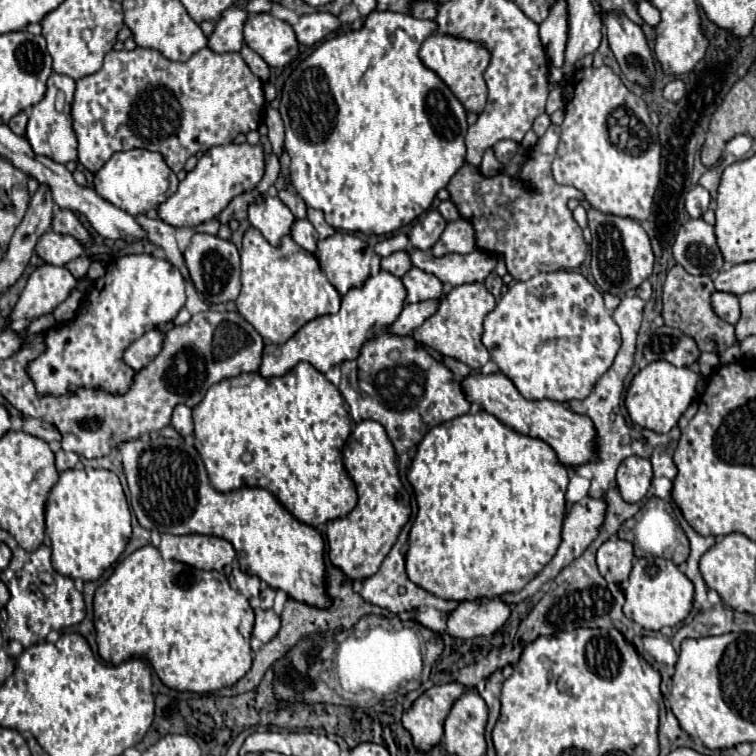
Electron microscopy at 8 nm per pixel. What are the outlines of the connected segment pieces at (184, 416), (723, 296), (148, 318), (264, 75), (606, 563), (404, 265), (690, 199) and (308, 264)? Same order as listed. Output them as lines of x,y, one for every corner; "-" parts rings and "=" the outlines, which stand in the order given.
177,405
177,407
175,407
175,411
173,411
171,425
175,427
175,431
177,431
181,437
193,435
193,419
191,419
191,409
189,409
189,407
185,407
185,405
=
715,291
713,293
713,309
717,311
717,315
721,319
725,319
731,325
737,325
739,317
741,317
741,309
739,309
739,299
735,295
729,293
721,293
=
147,253
113,259
107,265
105,277
95,279
89,287
79,315
73,321
45,333
47,349
33,363
29,363
29,375
39,395
63,395
65,391
73,391
73,387
109,387
109,391
125,391
125,387
129,387
129,379
135,375
135,371
121,359
125,347
151,327
161,327
173,321
185,301
185,279
167,259
155,259
=
243,45
243,49
241,49
241,57
249,65
249,69
261,79
261,83
265,85
269,81
269,65
251,47
247,47
247,45
=
617,537
605,541
597,551
597,565
605,579
609,575
615,583
627,581
633,565
633,545
=
397,251
397,253
381,259
381,269
393,273
395,277
403,277
411,269
411,259
409,259
407,251
=
695,185
685,197
685,207
687,207
687,213
691,215
691,219
703,217
703,213
709,209
709,203
711,203
709,191
705,191
701,185
=
249,229
241,249
241,293
237,311
255,331
271,343
289,341
305,323
339,311
341,295
329,283
313,253
299,247
289,235
281,239
281,247
271,247
257,229

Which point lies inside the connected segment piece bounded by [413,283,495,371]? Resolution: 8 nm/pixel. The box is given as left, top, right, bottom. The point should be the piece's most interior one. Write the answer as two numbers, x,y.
455,330

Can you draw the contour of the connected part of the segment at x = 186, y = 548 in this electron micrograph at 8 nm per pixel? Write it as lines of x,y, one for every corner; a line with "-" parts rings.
161,535
159,551
165,559
173,559
203,571
223,571
235,559
235,549
227,539
209,535

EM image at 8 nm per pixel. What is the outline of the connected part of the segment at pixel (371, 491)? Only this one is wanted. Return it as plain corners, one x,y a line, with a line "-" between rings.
357,423
343,447
343,459
345,469
357,487
359,503
347,517
327,523
327,539
331,563
355,581
377,573
385,555
395,545
399,531
409,521
411,497
399,479
397,453
381,423

